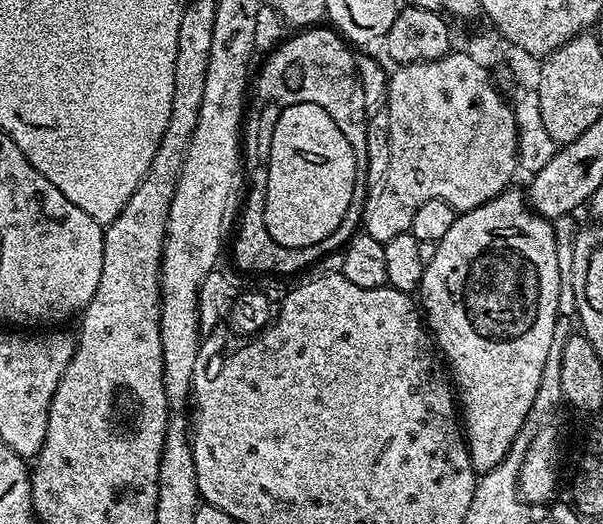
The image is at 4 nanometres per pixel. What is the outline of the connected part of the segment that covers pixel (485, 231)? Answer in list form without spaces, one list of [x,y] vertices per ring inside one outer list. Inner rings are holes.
[[[506,189],[500,195],[496,195],[495,198],[480,203],[478,207],[470,211],[460,212],[456,216],[451,229],[448,229],[446,235],[436,242],[434,256],[431,257],[429,263],[425,264],[425,272],[419,288],[419,296],[421,295],[419,303],[423,308],[424,322],[431,332],[436,350],[440,352],[443,359],[443,354],[445,354],[446,360],[444,359],[444,362],[447,367],[447,362],[449,362],[450,368],[448,367],[448,370],[451,372],[452,382],[459,392],[459,419],[463,424],[463,438],[467,444],[470,465],[477,473],[491,471],[503,461],[521,427],[530,418],[535,393],[539,388],[539,377],[541,377],[543,365],[546,364],[547,351],[551,346],[552,331],[559,327],[559,322],[557,322],[557,298],[563,294],[563,288],[560,281],[559,262],[556,260],[553,224],[533,210],[528,198],[522,192],[520,195],[519,192],[513,190]]]

